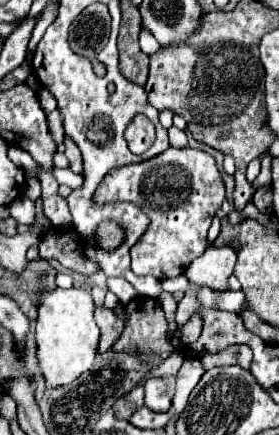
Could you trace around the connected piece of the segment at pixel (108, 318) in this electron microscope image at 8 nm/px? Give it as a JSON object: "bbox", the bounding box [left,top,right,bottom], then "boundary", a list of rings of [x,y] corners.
{"bbox":[94,306,122,352],"boundary":[[[98,306],[96,312],[94,312],[94,316],[96,316],[96,324],[98,324],[100,332],[102,332],[100,344],[98,344],[98,352],[106,352],[120,338],[120,326],[122,326],[122,322],[112,314],[112,310],[108,310],[104,306]]]}

